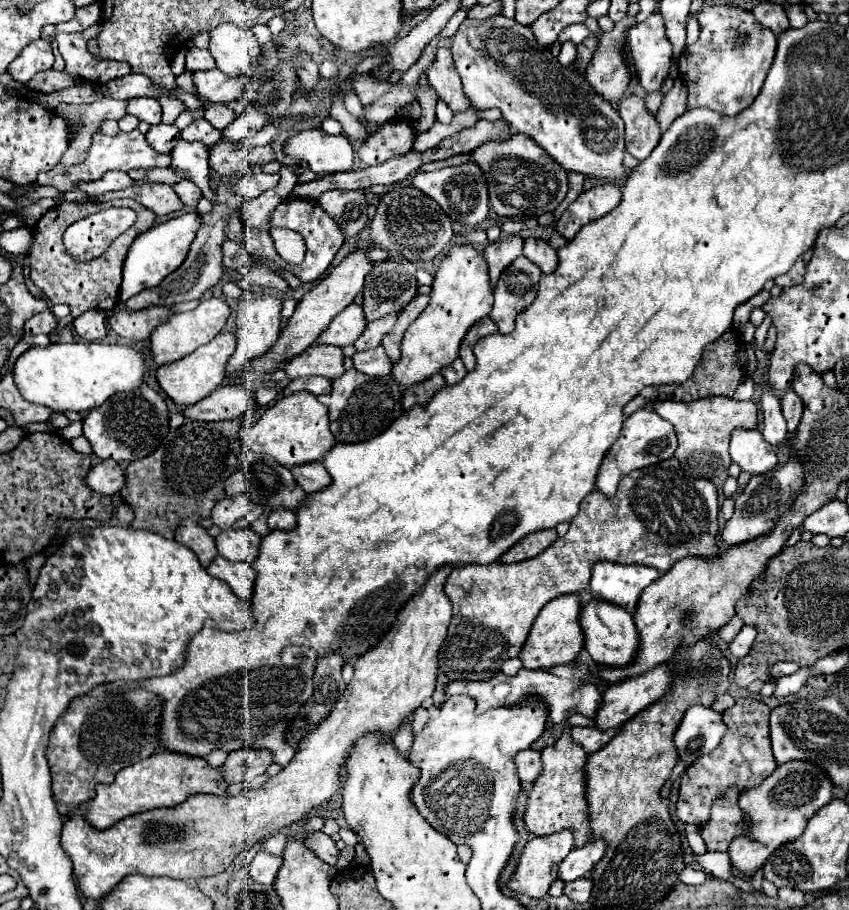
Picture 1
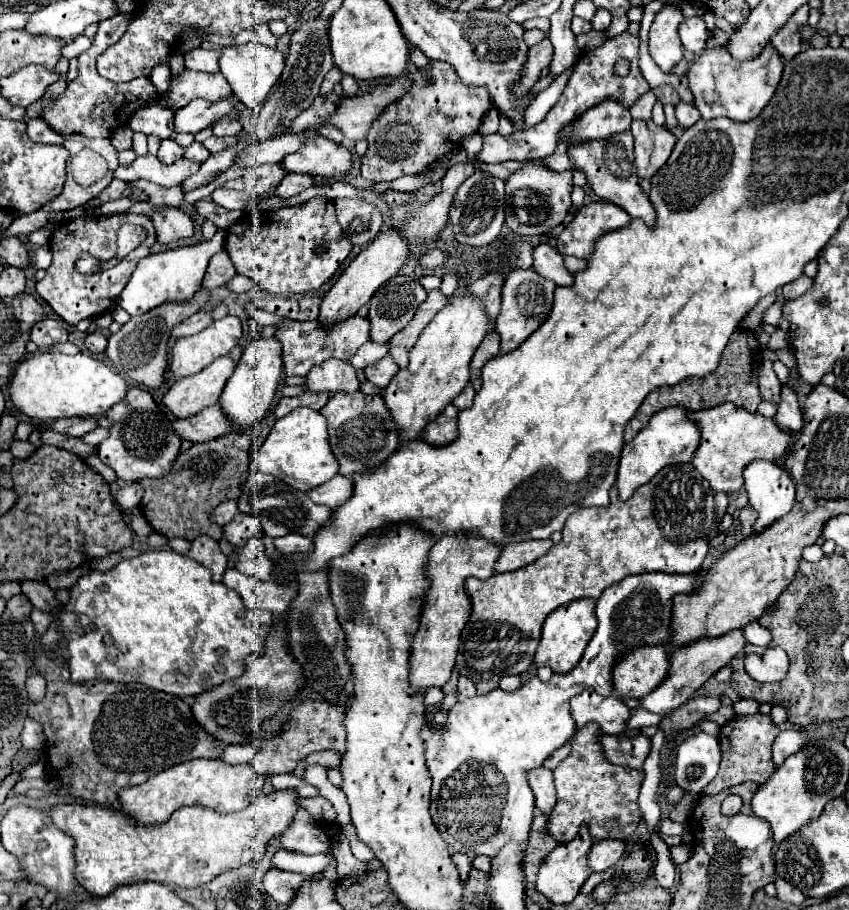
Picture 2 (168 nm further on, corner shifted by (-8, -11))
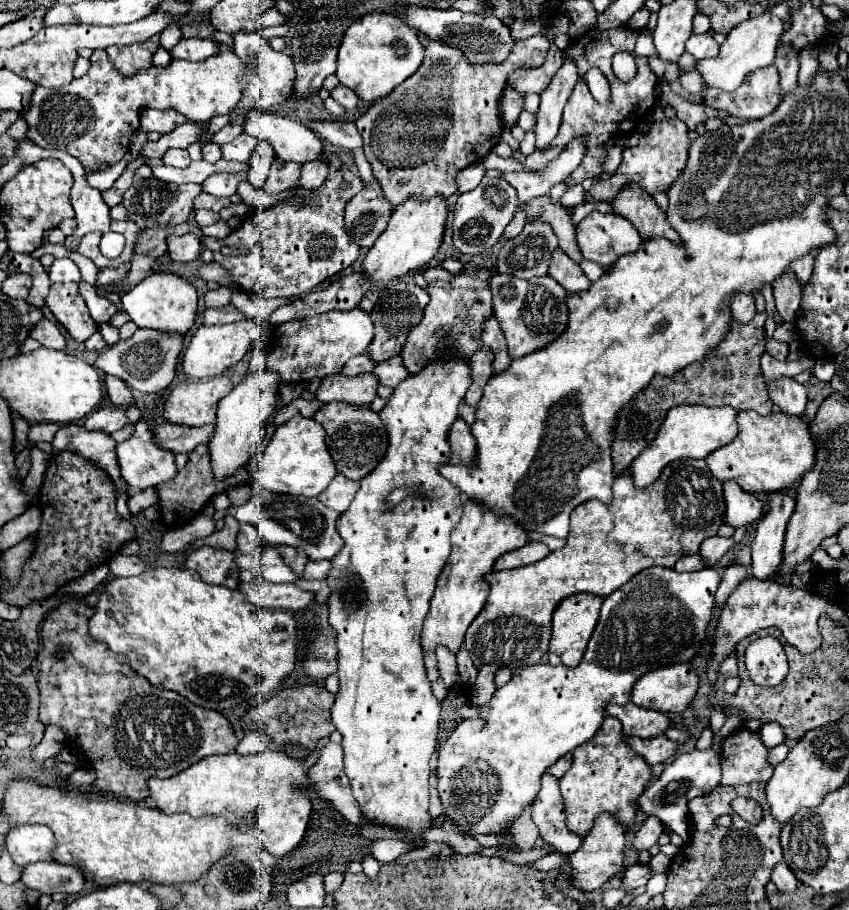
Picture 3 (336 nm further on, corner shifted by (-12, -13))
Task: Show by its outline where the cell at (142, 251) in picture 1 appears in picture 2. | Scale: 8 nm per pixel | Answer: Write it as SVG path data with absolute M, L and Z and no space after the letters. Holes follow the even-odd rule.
M218 230L214 234L214 238L210 238L210 240L202 240L202 242L192 244L192 246L178 246L178 248L172 248L172 250L164 250L164 252L146 256L144 260L138 262L132 278L128 280L126 288L120 294L120 302L118 304L130 316L140 316L140 314L144 314L144 312L156 308L158 304L168 302L168 300L178 302L178 300L192 298L192 294L196 292L200 280L204 278L208 260L216 252L224 250L224 238L226 238L226 232Z

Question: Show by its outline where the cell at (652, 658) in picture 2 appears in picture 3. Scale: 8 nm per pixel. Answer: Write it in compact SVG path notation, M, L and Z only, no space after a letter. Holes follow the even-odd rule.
M676 664L644 674L634 686L632 702L642 708L680 714L690 706L696 690L696 670L690 664Z

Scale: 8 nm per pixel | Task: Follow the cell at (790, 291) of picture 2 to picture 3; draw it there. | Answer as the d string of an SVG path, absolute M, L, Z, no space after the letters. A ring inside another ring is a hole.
M786 270L780 278L776 278L772 288L774 288L774 300L776 300L776 310L780 318L784 322L796 322L800 312L802 290L800 290L800 284L796 282L794 272Z

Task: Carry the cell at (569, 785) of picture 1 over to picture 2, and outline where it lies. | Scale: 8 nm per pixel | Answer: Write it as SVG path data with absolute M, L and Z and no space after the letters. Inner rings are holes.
M586 724L576 730L574 738L570 740L572 752L564 758L558 768L554 770L556 782L556 806L552 808L546 830L556 842L568 842L578 834L582 824L588 824L590 836L594 840L614 838L614 822L616 822L616 838L628 840L640 822L640 808L638 808L638 792L644 780L642 770L624 768L608 764L602 748L598 744L600 728L598 724Z

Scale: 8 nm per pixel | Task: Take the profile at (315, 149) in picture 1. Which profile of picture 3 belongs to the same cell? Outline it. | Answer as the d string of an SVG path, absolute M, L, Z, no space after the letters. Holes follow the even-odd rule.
M250 110L244 122L244 130L258 140L268 142L276 156L286 162L304 164L320 158L322 154L322 142L306 124L294 122L274 112Z

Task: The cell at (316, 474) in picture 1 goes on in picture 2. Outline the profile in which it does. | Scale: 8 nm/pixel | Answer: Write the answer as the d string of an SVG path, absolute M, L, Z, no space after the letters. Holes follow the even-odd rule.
M336 474L332 480L320 484L320 488L312 488L312 492L308 492L310 500L316 504L324 504L328 508L338 508L342 506L352 494L352 480L348 476L340 476Z

